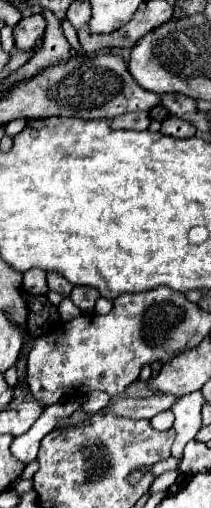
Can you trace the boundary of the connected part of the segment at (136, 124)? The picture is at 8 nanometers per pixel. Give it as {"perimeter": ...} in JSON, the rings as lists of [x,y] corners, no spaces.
{"perimeter":[[[130,112],[120,114],[110,120],[110,126],[114,130],[148,130],[148,112]]]}

